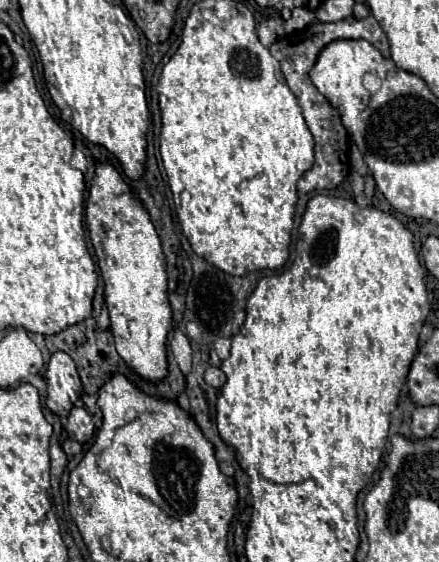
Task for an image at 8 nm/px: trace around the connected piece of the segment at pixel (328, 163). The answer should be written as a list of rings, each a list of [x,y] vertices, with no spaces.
[[[348,16],[340,22],[330,22],[330,24],[322,24],[322,22],[314,22],[310,24],[306,30],[298,32],[298,38],[296,36],[284,36],[280,38],[278,42],[274,42],[270,46],[270,52],[272,56],[280,62],[282,66],[282,72],[284,72],[284,78],[286,78],[286,84],[290,86],[290,90],[294,92],[294,96],[298,98],[298,104],[302,108],[302,114],[304,114],[304,120],[306,120],[306,126],[310,128],[314,140],[316,140],[316,162],[314,166],[304,172],[304,176],[298,180],[298,190],[302,194],[310,194],[310,192],[322,192],[322,190],[332,190],[332,188],[338,188],[350,174],[350,160],[346,158],[348,156],[348,132],[346,128],[342,126],[340,122],[340,116],[338,112],[330,106],[330,102],[314,88],[314,84],[310,82],[308,78],[308,72],[310,68],[314,66],[316,58],[318,58],[318,52],[332,40],[338,40],[338,38],[364,38],[364,40],[370,40],[370,44],[374,44],[384,56],[390,56],[390,50],[388,50],[388,38],[384,34],[384,30],[380,28],[380,24],[374,20],[374,16],[366,16],[362,20],[354,18],[354,16]]]

